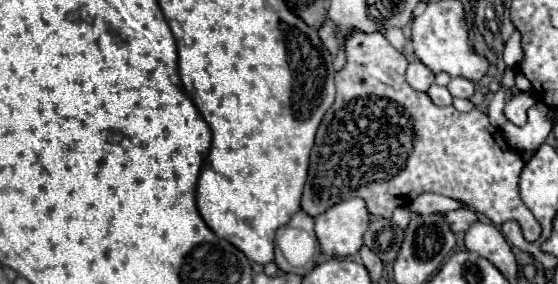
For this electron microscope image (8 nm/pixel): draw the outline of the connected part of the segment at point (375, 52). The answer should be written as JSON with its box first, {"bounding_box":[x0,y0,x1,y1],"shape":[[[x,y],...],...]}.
{"bounding_box":[302,30,542,242],"shape":[[[352,30],[352,34],[346,36],[344,50],[346,66],[336,72],[336,102],[326,112],[318,128],[316,144],[310,156],[308,180],[302,194],[304,212],[318,216],[342,200],[362,198],[370,216],[390,218],[394,208],[408,206],[424,192],[434,192],[462,202],[496,226],[516,220],[528,242],[534,242],[540,236],[542,228],[538,220],[518,194],[518,180],[524,160],[508,146],[502,130],[494,128],[484,112],[470,110],[462,114],[454,106],[440,108],[432,104],[426,92],[412,90],[404,80],[408,66],[404,54],[398,52],[380,32],[364,34],[360,30]]]}

